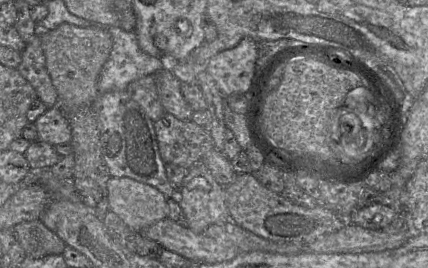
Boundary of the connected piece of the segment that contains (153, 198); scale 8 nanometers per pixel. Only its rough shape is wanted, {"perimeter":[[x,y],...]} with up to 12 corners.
{"perimeter":[[110,177],[107,204],[138,233],[169,215],[162,192]]}

